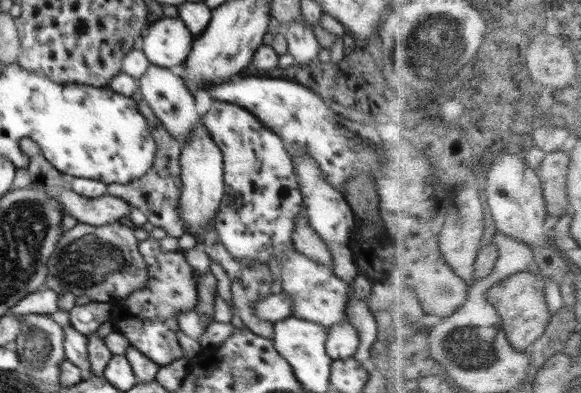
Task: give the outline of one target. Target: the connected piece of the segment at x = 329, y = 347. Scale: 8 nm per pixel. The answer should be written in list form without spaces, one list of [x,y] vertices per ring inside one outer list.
[[[347,318],[342,323],[327,328],[325,351],[333,361],[353,358],[358,349],[359,333]]]

